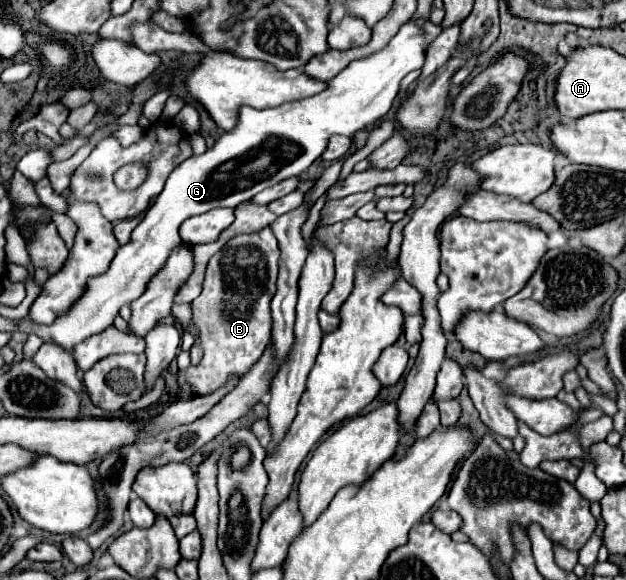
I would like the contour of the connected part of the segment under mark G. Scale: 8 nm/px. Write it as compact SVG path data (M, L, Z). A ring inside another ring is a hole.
M411 19L401 25L399 33L387 47L369 57L351 61L335 79L329 81L327 91L271 109L241 107L239 123L233 131L219 137L203 155L193 155L173 169L165 189L147 209L139 227L135 227L131 241L117 249L107 273L91 277L79 301L75 301L51 325L33 325L33 333L41 337L43 343L55 343L65 351L73 351L73 345L95 333L103 333L113 325L113 319L123 305L133 303L145 293L147 283L155 273L159 273L159 269L163 269L171 249L181 245L177 233L185 219L207 213L215 207L235 209L241 201L249 201L259 191L307 171L325 151L331 135L353 137L359 129L381 119L389 113L401 79L413 69L423 67L427 47L441 35L441 31L441 23L435 25L425 21L419 27Z

